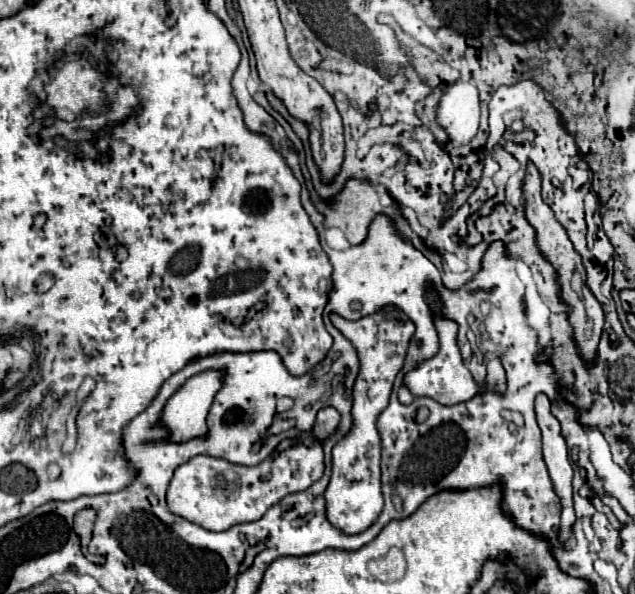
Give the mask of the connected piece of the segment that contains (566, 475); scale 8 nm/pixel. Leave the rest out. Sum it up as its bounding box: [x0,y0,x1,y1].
[536,393,576,541]

